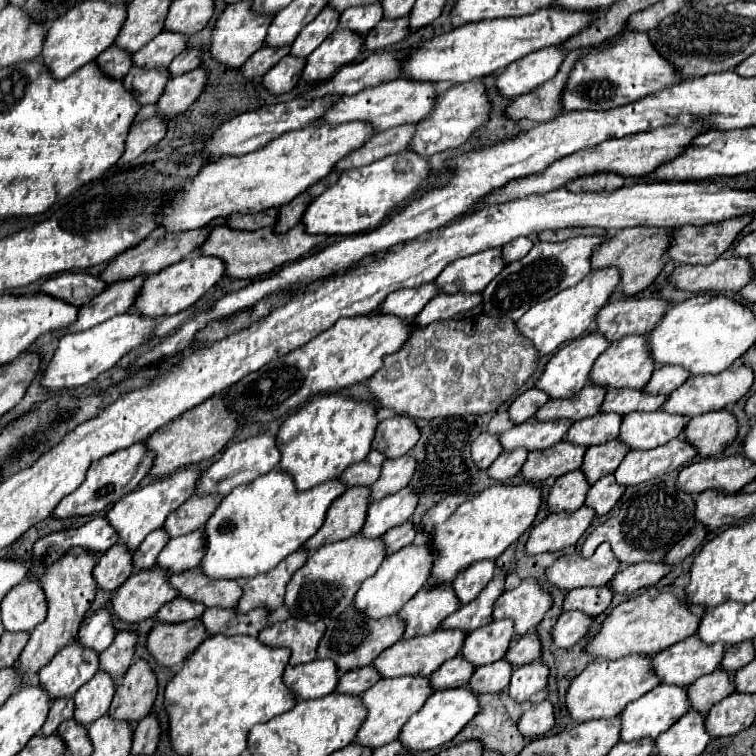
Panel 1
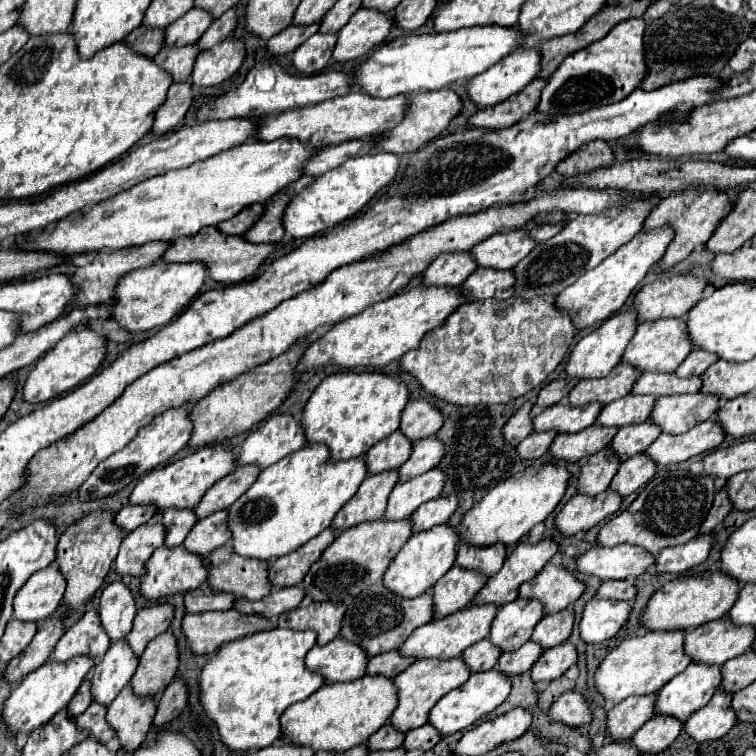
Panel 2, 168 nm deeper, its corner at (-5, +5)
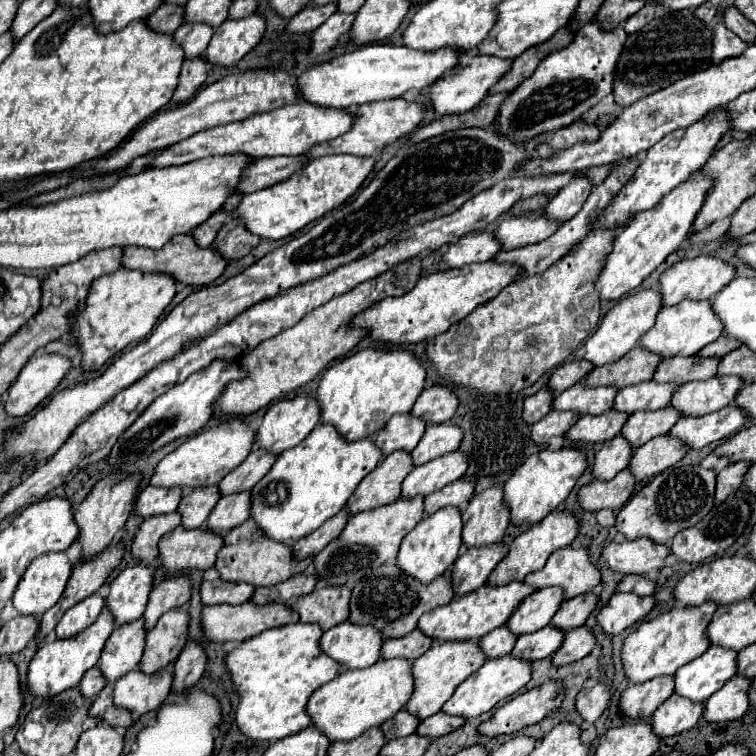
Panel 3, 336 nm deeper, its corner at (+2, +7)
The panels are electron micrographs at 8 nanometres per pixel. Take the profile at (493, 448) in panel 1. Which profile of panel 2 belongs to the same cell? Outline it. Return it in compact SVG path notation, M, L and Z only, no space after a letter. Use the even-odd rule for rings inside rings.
M525 403L511 419L509 423L505 425L503 429L503 435L505 435L505 441L511 443L511 445L519 445L527 435L531 435L531 407L533 403Z

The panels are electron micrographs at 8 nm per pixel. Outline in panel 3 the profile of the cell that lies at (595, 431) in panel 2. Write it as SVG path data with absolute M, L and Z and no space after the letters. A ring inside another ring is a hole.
M606 411L596 417L582 415L564 437L572 443L586 443L586 445L604 443L620 433L626 419L628 415L618 413L618 411Z

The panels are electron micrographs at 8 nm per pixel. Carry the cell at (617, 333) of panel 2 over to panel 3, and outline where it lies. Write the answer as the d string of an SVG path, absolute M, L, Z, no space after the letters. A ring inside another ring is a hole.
M646 289L646 291L638 291L634 295L628 295L624 299L620 299L600 321L598 329L594 331L594 335L590 335L584 341L584 359L590 361L594 367L602 367L608 363L616 363L622 355L626 355L630 349L636 347L636 341L640 339L640 335L644 331L648 331L648 327L652 327L656 313L660 311L660 293L654 289Z

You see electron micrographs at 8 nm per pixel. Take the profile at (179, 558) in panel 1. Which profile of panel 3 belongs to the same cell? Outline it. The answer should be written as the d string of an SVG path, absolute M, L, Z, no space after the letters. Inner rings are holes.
M248 491L222 497L210 511L204 527L218 535L242 525L248 519Z

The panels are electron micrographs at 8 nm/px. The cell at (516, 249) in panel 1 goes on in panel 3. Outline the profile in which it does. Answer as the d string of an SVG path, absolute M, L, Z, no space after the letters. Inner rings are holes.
M580 177L580 179L574 179L568 187L564 187L564 191L560 191L552 201L550 205L544 209L546 217L550 221L560 221L560 223L566 223L568 219L572 219L584 205L586 197L590 195L592 191L592 183L586 179L586 177Z

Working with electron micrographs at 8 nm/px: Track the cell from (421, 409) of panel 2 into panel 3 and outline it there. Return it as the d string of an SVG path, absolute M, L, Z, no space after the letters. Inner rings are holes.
M430 387L420 393L410 415L420 417L424 423L446 423L456 411L456 395L448 387Z

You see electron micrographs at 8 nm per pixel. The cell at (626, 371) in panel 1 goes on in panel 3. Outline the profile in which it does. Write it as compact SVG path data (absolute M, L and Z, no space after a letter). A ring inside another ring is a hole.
M700 301L700 303L678 303L676 307L664 307L658 315L656 315L656 323L652 329L648 329L640 339L638 339L638 347L644 347L656 355L660 355L662 359L668 357L690 357L696 355L696 351L700 351L700 347L716 341L720 337L720 321L716 319L716 315L712 315L710 309L710 301Z

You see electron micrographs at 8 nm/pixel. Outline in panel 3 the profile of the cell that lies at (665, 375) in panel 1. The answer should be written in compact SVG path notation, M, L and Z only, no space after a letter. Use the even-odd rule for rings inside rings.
M716 339L714 343L702 347L696 353L696 357L700 357L700 359L706 359L706 357L722 357L722 355L726 355L732 349L736 349L736 343L732 343L732 339Z

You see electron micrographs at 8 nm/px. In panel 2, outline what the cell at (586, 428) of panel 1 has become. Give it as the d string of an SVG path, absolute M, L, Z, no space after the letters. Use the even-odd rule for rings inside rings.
M647 395L621 397L603 407L597 419L597 425L623 427L623 425L633 425L633 423L643 423L649 419L651 405L655 405L655 399L657 397L647 397Z

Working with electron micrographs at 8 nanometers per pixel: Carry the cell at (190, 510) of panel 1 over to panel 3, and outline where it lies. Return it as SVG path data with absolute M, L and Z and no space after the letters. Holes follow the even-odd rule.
M252 449L250 455L242 461L242 465L238 465L236 469L232 469L220 483L220 495L232 495L232 493L240 493L240 491L248 491L252 489L272 467L276 455L268 455L268 451L260 451L260 449Z

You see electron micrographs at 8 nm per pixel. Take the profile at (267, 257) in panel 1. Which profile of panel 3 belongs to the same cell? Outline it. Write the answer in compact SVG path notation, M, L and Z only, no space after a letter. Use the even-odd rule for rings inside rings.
M176 235L172 243L166 243L162 249L150 249L150 247L126 247L124 249L124 267L126 269L140 269L148 273L170 273L174 279L184 281L194 287L204 287L216 281L228 267L228 259L220 253L216 253L212 247L202 249L192 235Z

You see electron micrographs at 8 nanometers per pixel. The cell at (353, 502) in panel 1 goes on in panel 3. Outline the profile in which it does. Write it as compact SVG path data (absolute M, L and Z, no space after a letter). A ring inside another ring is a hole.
M394 451L384 457L372 475L360 481L360 487L356 487L352 499L348 499L348 513L356 515L360 511L370 511L394 503L400 497L400 483L412 471L412 467L410 453L406 451Z

